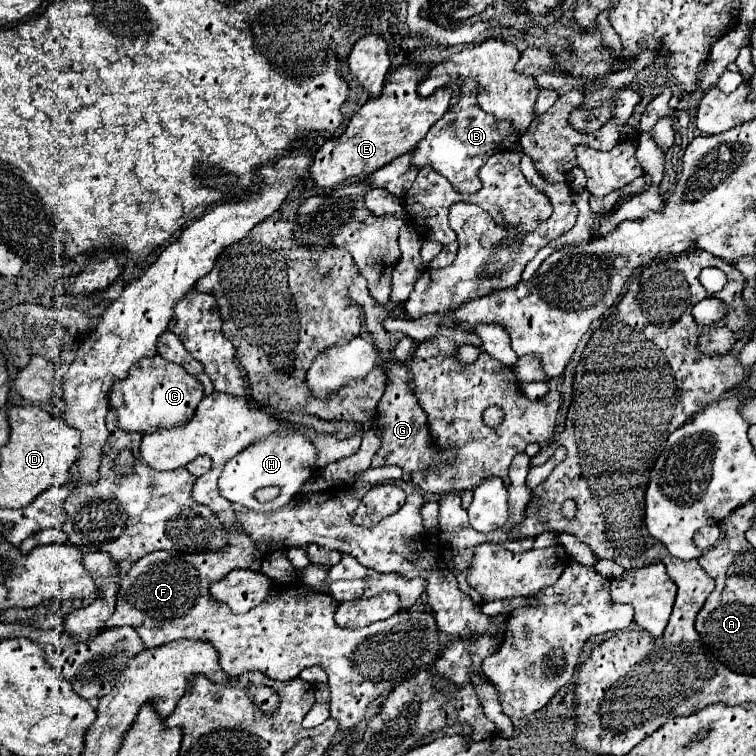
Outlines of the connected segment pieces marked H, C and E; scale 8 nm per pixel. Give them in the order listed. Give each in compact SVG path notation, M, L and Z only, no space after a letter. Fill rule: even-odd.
M274 434L274 436L268 436L266 440L260 440L258 444L252 444L242 454L234 456L222 470L218 488L220 488L220 494L230 502L242 504L256 512L274 512L298 496L302 482L314 476L312 470L316 470L316 452L314 452L314 446L304 436ZM264 486L280 488L280 496L274 498L272 502L256 502L254 492Z
M152 356L152 358L138 360L130 368L130 372L128 372L128 376L124 380L116 380L114 382L114 386L110 388L110 394L108 394L108 404L110 404L110 410L114 410L116 416L118 416L116 426L120 430L144 434L144 432L156 432L160 428L182 426L194 414L194 408L198 406L198 402L202 400L202 396L204 396L204 390L202 390L202 384L196 380L196 376L188 374L178 364L172 364L172 362L164 360L162 356Z
M424 64L400 66L388 76L382 94L378 98L368 100L350 118L344 134L340 138L330 140L330 144L322 144L316 150L310 166L310 178L318 188L330 188L350 178L368 178L378 168L416 148L416 144L426 136L430 126L444 116L452 96L452 90L442 88L428 98L420 98L416 94L416 86L418 80L426 76L426 72L428 68Z

